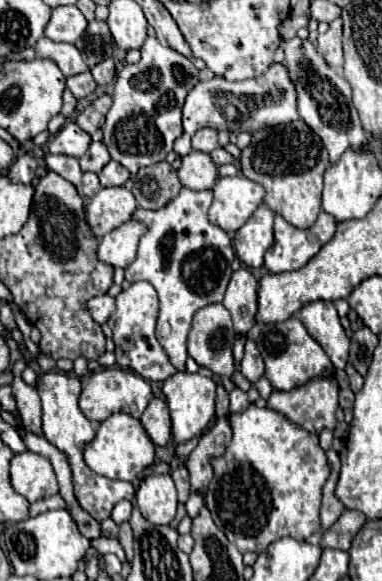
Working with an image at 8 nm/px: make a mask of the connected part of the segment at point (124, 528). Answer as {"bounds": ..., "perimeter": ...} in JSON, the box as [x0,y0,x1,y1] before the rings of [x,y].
{"bounds":[117,522,133,562],"perimeter":[[[123,522],[119,526],[119,534],[117,534],[121,546],[125,548],[125,554],[127,554],[127,560],[131,562],[133,560],[133,532],[131,532],[131,526],[127,522]]]}

